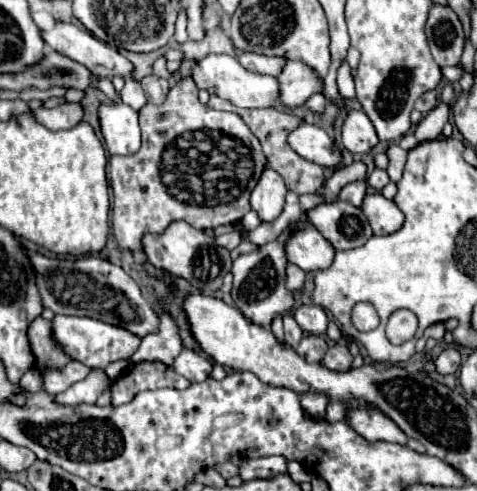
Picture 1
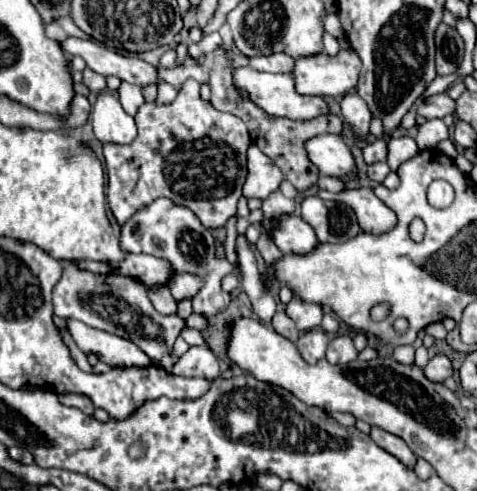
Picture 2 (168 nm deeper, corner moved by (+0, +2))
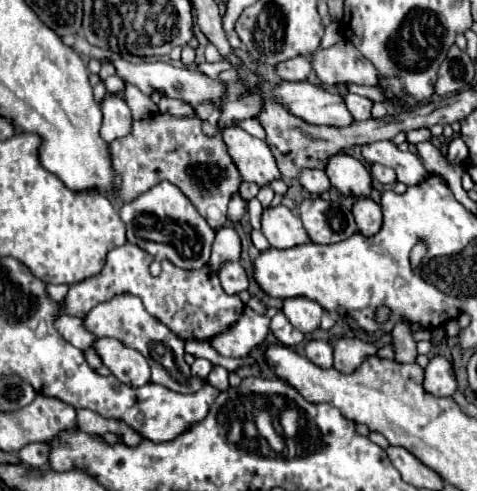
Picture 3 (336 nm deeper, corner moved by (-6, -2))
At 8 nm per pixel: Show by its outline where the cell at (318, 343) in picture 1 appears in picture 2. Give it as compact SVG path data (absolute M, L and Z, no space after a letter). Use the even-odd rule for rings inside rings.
M323 329L305 331L305 333L301 333L301 337L297 341L297 349L299 349L301 357L311 365L325 357L327 345L329 345L329 339L327 339L327 333Z

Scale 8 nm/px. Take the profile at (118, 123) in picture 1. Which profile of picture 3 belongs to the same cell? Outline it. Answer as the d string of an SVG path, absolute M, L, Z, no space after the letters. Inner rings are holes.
M105 95L101 101L103 111L103 125L101 125L101 139L111 143L117 137L125 137L131 131L131 111L121 95Z

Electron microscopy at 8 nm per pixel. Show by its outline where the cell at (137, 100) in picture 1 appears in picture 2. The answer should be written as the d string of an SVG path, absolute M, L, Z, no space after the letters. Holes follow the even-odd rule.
M123 81L117 93L119 93L119 99L121 99L123 109L125 109L129 115L135 115L137 109L145 103L141 89L139 89L139 87L133 87L131 83L125 83L125 81Z

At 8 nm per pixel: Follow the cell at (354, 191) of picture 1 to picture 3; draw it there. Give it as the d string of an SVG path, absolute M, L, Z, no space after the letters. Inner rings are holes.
M303 169L303 171L299 171L297 181L311 195L319 195L319 193L323 193L323 191L327 191L331 187L325 171L319 171L319 169Z

